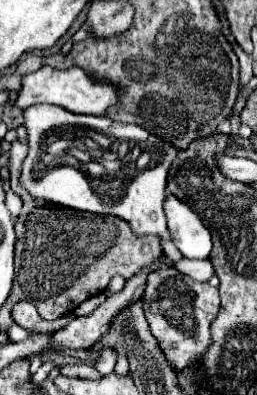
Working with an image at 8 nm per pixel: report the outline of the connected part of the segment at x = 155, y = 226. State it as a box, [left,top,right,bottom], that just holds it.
[20,104,178,239]

